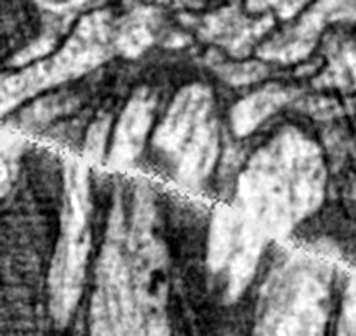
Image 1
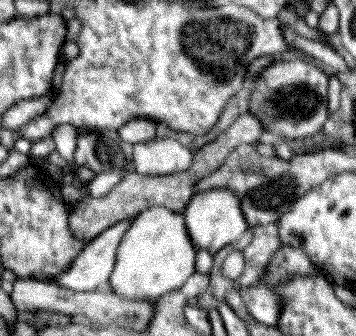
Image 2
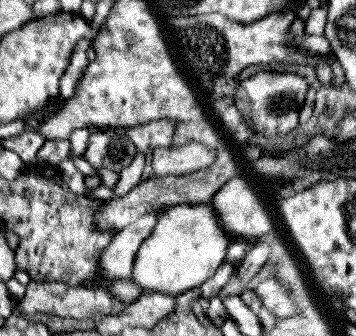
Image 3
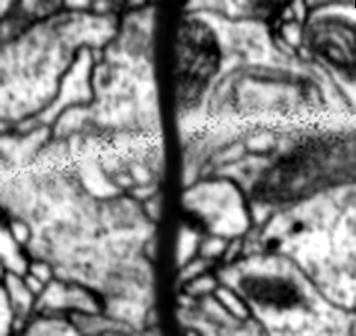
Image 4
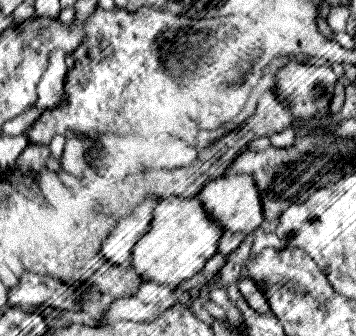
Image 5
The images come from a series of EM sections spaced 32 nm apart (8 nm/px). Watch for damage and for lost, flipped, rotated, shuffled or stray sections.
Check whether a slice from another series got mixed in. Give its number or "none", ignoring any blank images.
1

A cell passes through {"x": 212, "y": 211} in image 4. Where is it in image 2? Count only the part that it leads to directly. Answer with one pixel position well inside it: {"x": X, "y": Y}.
{"x": 214, "y": 219}

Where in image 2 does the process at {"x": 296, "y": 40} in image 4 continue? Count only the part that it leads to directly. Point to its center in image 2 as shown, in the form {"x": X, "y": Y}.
{"x": 329, "y": 21}

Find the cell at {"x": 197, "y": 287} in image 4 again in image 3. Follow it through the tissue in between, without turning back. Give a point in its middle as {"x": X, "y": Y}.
{"x": 253, "y": 263}

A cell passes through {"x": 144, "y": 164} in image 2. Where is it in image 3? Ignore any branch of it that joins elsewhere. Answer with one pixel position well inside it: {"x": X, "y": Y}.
{"x": 189, "y": 159}

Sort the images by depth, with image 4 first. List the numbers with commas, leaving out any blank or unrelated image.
4, 5, 3, 2

